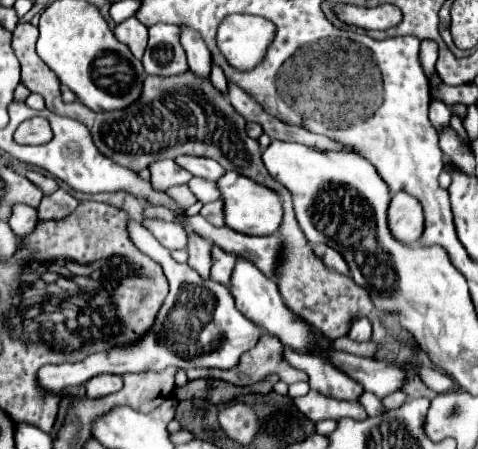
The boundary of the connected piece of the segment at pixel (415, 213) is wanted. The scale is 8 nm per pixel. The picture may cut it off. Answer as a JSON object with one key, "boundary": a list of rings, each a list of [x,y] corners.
{"boundary":[[[400,191],[392,197],[388,209],[388,223],[394,237],[406,245],[414,245],[424,231],[424,213],[416,197]]]}

